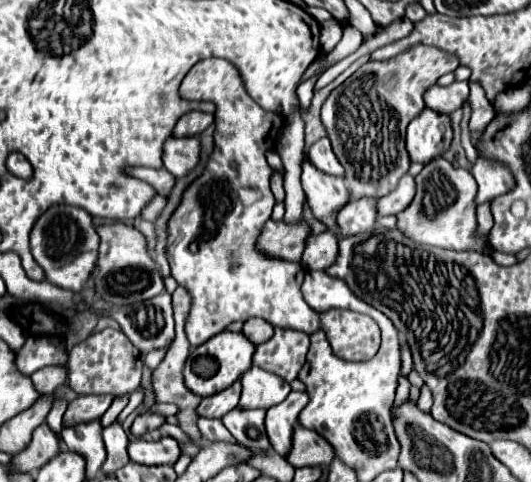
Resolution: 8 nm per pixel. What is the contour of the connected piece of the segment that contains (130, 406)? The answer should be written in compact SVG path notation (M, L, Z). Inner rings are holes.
M139 387L135 392L130 395L129 402L124 410L118 416L118 421L123 423L128 415L130 415L142 402L143 390Z

